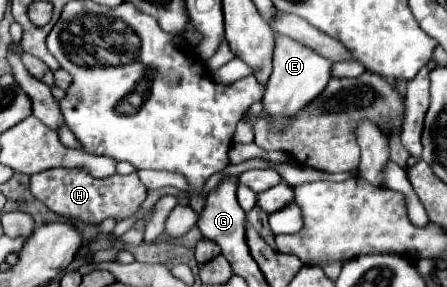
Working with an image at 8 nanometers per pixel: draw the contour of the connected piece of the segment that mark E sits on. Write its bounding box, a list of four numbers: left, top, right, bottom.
[263,35,333,127]

